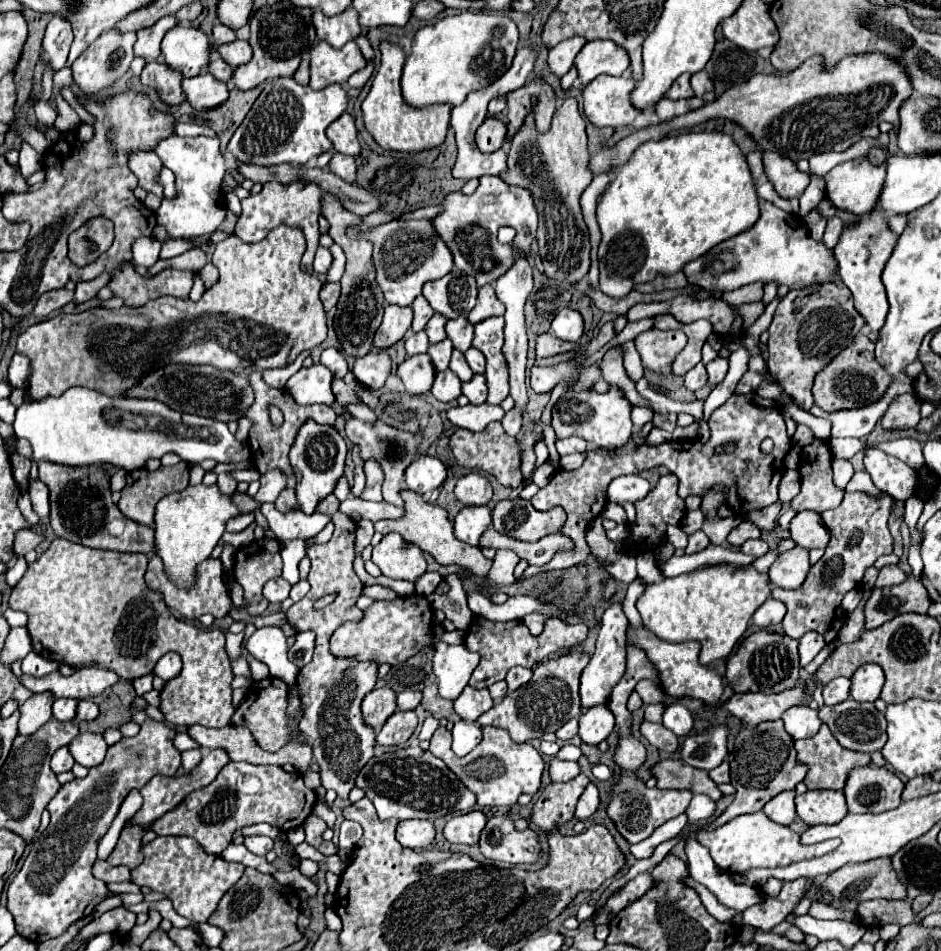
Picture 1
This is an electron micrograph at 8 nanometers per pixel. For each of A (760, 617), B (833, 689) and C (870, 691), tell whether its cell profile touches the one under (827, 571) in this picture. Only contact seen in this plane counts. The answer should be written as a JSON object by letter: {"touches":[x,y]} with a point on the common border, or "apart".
{"A":{"touches":[784,604]},"B":"apart","C":"apart"}

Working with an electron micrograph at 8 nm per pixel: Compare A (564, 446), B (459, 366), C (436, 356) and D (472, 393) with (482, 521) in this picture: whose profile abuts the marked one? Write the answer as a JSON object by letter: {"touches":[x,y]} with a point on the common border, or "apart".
{"A":"apart","B":"apart","C":"apart","D":"apart"}

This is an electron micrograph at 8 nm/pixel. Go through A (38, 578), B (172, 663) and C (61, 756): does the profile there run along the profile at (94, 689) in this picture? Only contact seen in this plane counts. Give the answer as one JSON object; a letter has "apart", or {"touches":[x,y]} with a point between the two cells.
{"A":{"touches":[111,670]},"B":"apart","C":"apart"}

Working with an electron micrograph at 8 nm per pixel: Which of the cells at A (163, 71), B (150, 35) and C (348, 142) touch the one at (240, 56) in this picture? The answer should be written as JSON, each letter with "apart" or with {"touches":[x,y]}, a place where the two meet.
{"A":"apart","B":"apart","C":"apart"}

